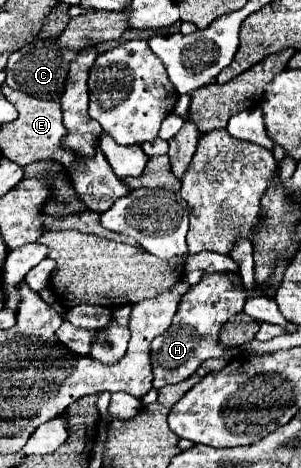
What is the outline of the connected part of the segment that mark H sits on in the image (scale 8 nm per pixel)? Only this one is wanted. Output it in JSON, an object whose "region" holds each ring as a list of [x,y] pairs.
{"region":[[[232,271],[228,273],[208,273],[198,285],[190,287],[178,303],[178,313],[174,315],[172,325],[152,341],[150,363],[154,373],[154,387],[164,387],[188,379],[206,359],[240,353],[240,349],[228,349],[218,343],[218,333],[222,325],[230,317],[240,313],[246,303],[244,287],[236,287]]]}

